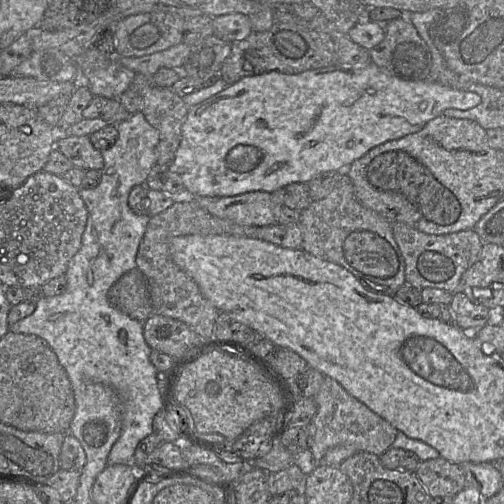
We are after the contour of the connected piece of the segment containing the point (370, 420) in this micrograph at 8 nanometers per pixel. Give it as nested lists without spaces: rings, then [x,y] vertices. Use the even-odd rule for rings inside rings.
[[[324,377],[314,399],[316,414],[311,421],[310,450],[318,463],[324,462],[324,455],[328,449],[339,445],[354,447],[358,452],[371,452],[377,456],[392,447],[399,431],[350,395],[336,380]]]

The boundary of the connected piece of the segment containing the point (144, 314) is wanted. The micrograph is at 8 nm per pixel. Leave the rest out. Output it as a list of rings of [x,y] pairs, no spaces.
[[[134,268],[107,292],[109,303],[132,319],[144,322],[154,314],[144,274]]]

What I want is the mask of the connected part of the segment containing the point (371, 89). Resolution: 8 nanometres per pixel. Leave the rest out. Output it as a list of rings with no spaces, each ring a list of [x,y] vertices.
[[[371,62],[362,66],[335,65],[322,69],[308,70],[301,74],[268,72],[256,76],[249,76],[228,86],[211,98],[189,107],[187,117],[182,125],[181,141],[173,162],[170,164],[170,170],[180,176],[185,189],[193,197],[236,196],[249,191],[267,191],[272,193],[292,183],[308,183],[322,173],[346,172],[350,164],[374,147],[421,130],[426,123],[437,116],[444,115],[445,110],[449,108],[467,110],[477,106],[480,101],[481,97],[475,92],[460,91],[428,80],[403,80],[383,71]]]

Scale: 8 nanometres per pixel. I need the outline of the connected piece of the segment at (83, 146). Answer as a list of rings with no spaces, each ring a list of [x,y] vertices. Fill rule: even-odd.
[[[68,136],[56,143],[59,150],[75,168],[84,171],[102,171],[104,160],[99,150],[96,150],[88,136]]]

